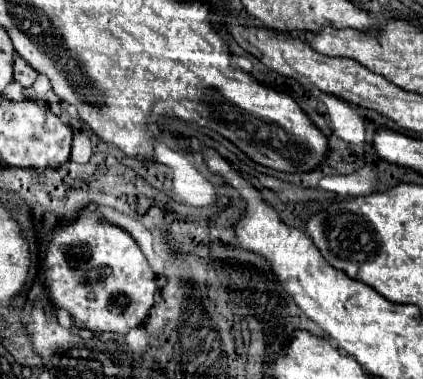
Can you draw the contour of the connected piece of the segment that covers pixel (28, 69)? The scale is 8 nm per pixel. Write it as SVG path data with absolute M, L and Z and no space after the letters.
M15 55L13 61L15 61L15 63L13 63L13 75L15 75L15 81L21 83L23 87L31 87L31 85L35 83L35 79L37 79L39 73L37 73L31 65L27 65L19 55Z

